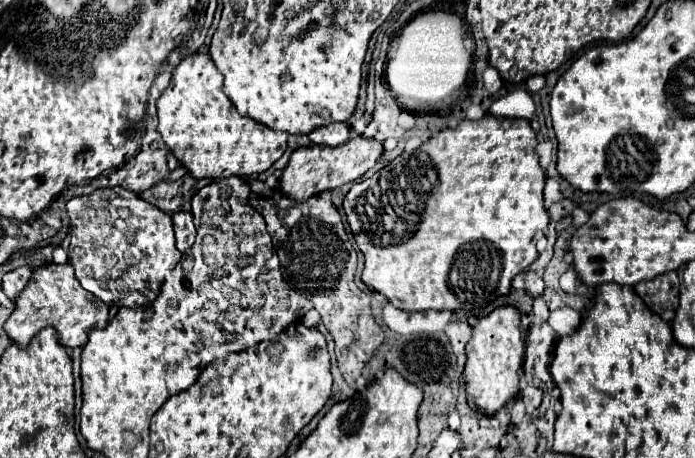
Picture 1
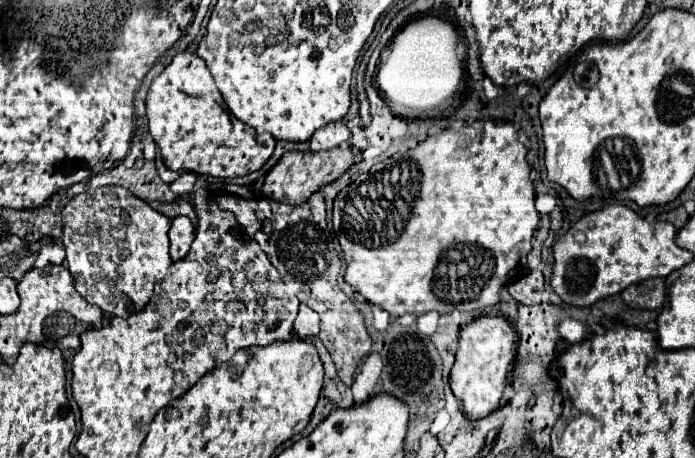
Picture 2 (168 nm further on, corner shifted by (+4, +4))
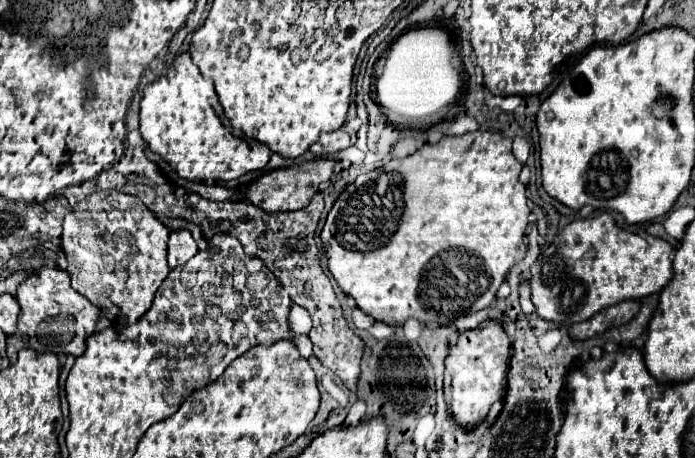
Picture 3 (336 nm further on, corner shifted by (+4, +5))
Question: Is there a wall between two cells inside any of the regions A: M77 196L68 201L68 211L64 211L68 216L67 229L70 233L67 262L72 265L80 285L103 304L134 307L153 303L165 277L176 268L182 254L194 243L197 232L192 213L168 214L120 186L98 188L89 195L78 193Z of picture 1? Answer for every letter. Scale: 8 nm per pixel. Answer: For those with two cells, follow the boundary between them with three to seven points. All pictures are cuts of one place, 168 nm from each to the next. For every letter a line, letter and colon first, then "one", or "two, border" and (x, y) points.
A: two, border (171, 214), (175, 246), (182, 253)

